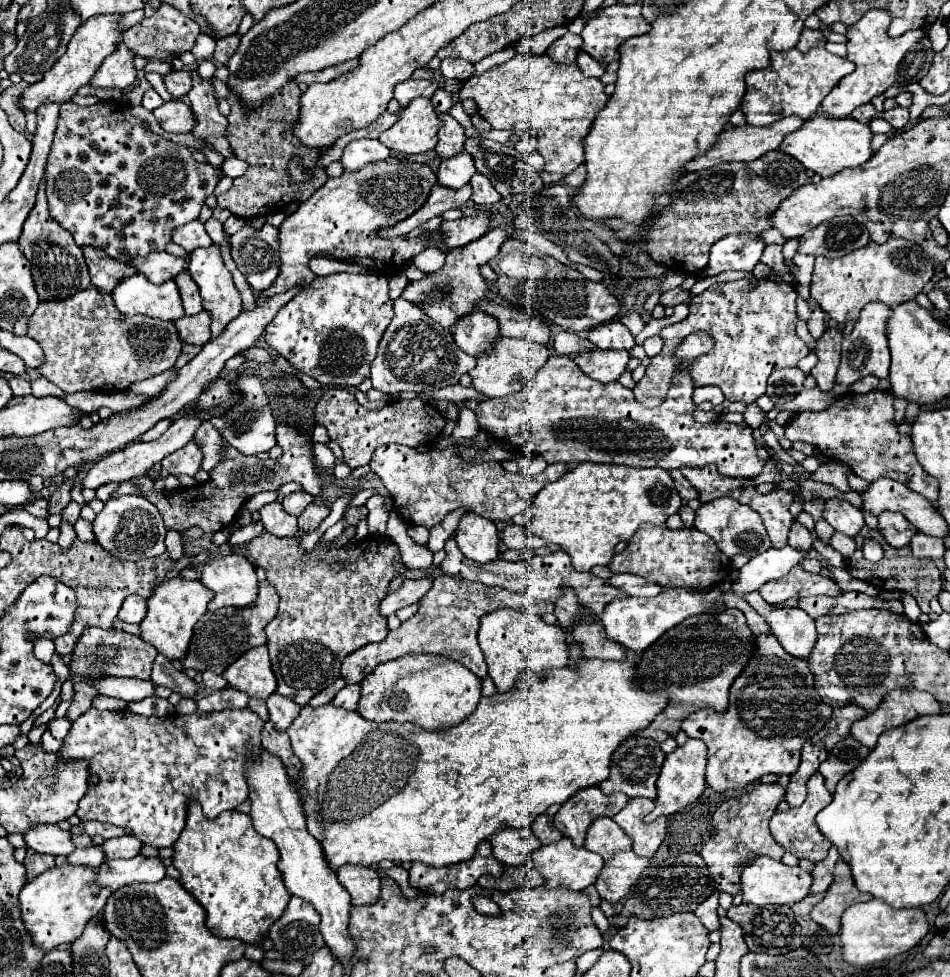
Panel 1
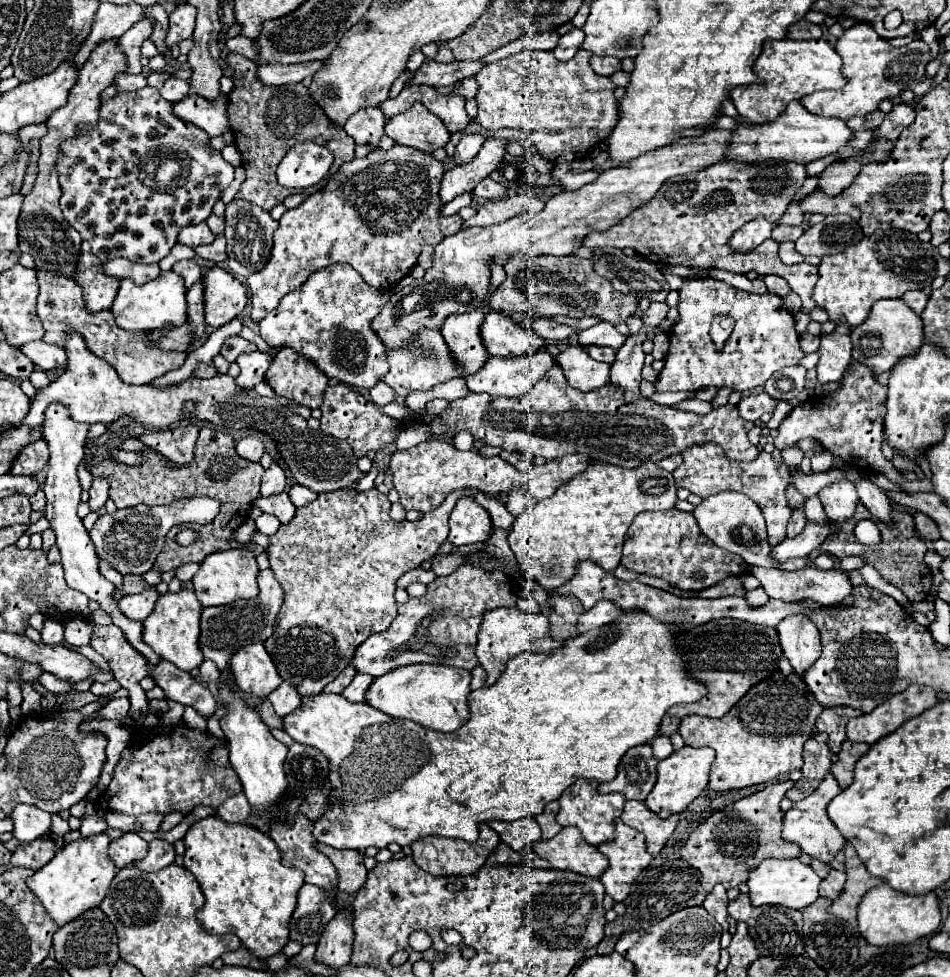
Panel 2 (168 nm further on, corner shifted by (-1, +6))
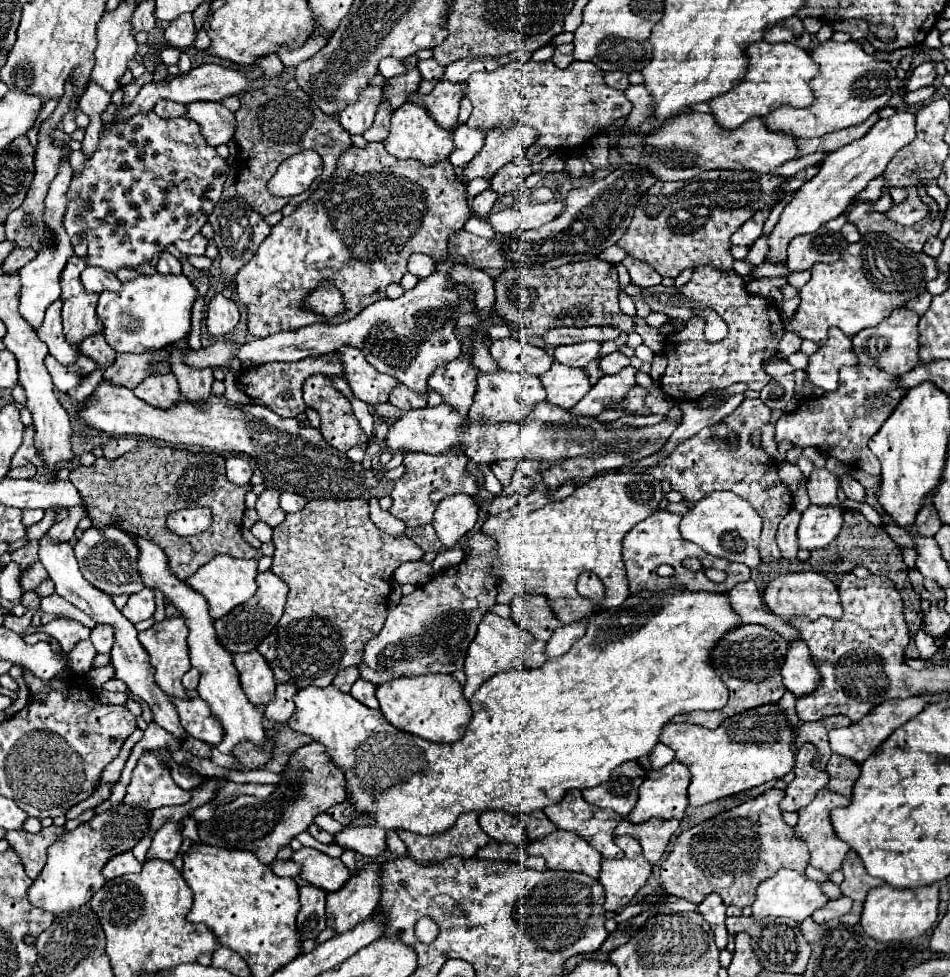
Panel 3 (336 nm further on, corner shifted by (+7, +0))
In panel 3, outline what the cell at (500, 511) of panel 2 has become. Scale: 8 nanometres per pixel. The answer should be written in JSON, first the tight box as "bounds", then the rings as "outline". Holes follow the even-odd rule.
{"bounds":[490,493,522,515],"outline":[[[512,493],[512,495],[498,495],[498,497],[492,501],[492,505],[490,505],[490,515],[498,515],[498,513],[502,513],[502,511],[510,509],[510,507],[512,507],[512,505],[516,505],[520,499],[522,499],[522,495],[520,495],[520,493]]]}

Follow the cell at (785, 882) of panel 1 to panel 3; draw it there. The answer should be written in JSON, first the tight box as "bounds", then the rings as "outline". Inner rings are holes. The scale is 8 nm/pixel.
{"bounds":[752,869,828,923],"outline":[[[780,869],[774,877],[764,881],[756,891],[756,901],[752,905],[752,917],[764,919],[764,917],[788,917],[796,923],[802,923],[806,917],[812,917],[814,911],[822,909],[828,903],[828,897],[822,893],[820,885],[812,879],[808,879],[802,873],[796,873],[792,869]]]}

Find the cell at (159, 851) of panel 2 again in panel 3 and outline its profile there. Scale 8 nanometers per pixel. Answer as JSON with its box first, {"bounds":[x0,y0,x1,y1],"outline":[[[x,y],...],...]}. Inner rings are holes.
{"bounds":[146,823,182,861],"outline":[[[166,823],[160,827],[152,837],[152,847],[146,855],[146,859],[162,859],[162,861],[174,861],[174,857],[180,851],[182,845],[182,827],[178,823]]]}

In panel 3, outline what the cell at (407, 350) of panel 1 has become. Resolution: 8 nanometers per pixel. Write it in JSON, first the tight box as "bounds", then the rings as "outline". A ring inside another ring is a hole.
{"bounds":[390,385,426,411],"outline":[[[398,385],[392,395],[390,395],[390,403],[402,411],[410,411],[410,409],[422,409],[426,407],[426,395],[414,393],[410,391],[406,385]]]}

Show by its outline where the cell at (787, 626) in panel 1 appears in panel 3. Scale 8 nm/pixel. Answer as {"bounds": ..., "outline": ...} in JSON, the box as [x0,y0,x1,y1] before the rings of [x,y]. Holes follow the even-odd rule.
{"bounds":[782,641,820,699],"outline":[[[794,641],[790,645],[782,667],[782,683],[796,699],[810,695],[818,687],[820,675],[804,641]]]}

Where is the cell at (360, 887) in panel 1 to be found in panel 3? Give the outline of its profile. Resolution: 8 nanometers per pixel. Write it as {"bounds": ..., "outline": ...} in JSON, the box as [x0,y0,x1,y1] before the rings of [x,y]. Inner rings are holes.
{"bounds":[292,847,350,891],"outline":[[[302,847],[294,851],[292,859],[302,867],[300,879],[324,891],[338,891],[350,877],[348,869],[340,859],[332,859],[312,847]]]}

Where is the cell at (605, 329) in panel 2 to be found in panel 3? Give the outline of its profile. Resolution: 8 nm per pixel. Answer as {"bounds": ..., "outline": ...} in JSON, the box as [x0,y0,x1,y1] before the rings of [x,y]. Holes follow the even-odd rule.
{"bounds":[554,341,600,367],"outline":[[[594,341],[562,345],[562,347],[556,347],[554,361],[568,367],[586,367],[592,359],[598,357],[598,351],[600,351],[600,343],[594,343]]]}

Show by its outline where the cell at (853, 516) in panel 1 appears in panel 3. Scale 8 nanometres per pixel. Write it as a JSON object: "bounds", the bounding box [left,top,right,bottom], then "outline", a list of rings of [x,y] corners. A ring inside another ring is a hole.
{"bounds":[810,469,840,505],"outline":[[[814,469],[810,479],[810,501],[816,505],[840,505],[836,493],[838,493],[838,477],[830,473],[828,469]]]}

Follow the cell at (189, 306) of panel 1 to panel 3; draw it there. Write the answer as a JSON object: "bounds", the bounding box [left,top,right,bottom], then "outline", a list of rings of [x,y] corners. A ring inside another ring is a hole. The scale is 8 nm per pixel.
{"bounds":[156,251,182,273],"outline":[[[162,251],[162,253],[158,255],[156,269],[158,269],[158,273],[182,273],[180,261],[178,261],[172,253],[168,253],[168,251]]]}

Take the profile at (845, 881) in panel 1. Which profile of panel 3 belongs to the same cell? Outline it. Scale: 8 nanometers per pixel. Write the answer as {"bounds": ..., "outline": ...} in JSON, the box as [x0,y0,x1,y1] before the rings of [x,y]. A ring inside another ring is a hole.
{"bounds":[840,851,884,925],"outline":[[[850,851],[844,859],[844,865],[842,865],[842,871],[844,871],[844,881],[840,885],[842,889],[842,895],[850,897],[854,901],[854,907],[848,915],[844,915],[840,921],[846,923],[846,925],[856,925],[860,921],[860,913],[862,913],[862,905],[864,905],[864,899],[866,899],[866,893],[872,889],[872,887],[878,887],[882,885],[884,881],[878,879],[878,877],[872,877],[868,875],[862,859],[858,857],[856,851]]]}

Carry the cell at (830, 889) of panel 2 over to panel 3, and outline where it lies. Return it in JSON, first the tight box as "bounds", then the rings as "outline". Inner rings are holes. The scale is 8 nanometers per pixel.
{"bounds":[812,897,852,925],"outline":[[[840,897],[840,899],[836,899],[836,901],[828,901],[828,905],[822,907],[820,911],[816,911],[816,913],[812,915],[812,919],[822,925],[822,923],[826,923],[826,921],[832,921],[832,919],[838,919],[838,917],[846,915],[846,913],[850,911],[850,907],[852,907],[852,901],[850,901],[848,897]]]}

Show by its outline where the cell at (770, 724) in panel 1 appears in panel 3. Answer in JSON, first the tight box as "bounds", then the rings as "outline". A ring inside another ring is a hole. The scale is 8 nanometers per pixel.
{"bounds":[660,705,794,807],"outline":[[[762,705],[756,709],[744,711],[732,719],[724,721],[714,731],[706,729],[706,727],[698,727],[698,725],[688,725],[688,723],[670,723],[662,729],[660,743],[670,747],[676,753],[676,761],[684,763],[690,769],[692,781],[688,787],[688,803],[692,807],[702,807],[706,803],[736,795],[736,793],[752,789],[756,785],[782,779],[794,767],[792,727],[786,719],[786,713],[780,709],[780,705]]]}

